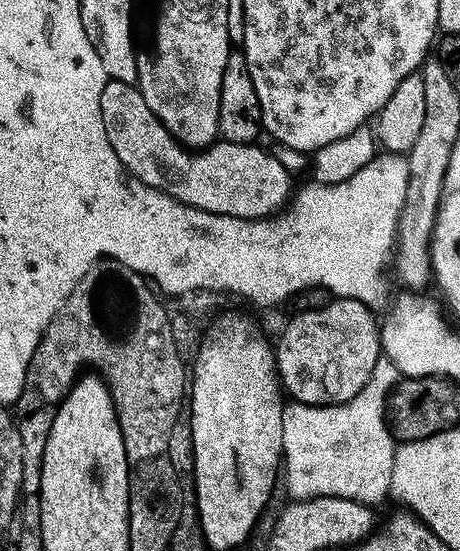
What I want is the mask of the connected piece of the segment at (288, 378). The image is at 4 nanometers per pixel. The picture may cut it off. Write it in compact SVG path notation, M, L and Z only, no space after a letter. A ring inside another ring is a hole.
M335 297L324 308L294 314L276 342L276 369L281 389L295 402L309 406L339 406L352 400L371 385L370 377L380 358L380 329L374 323L371 307L351 298Z

